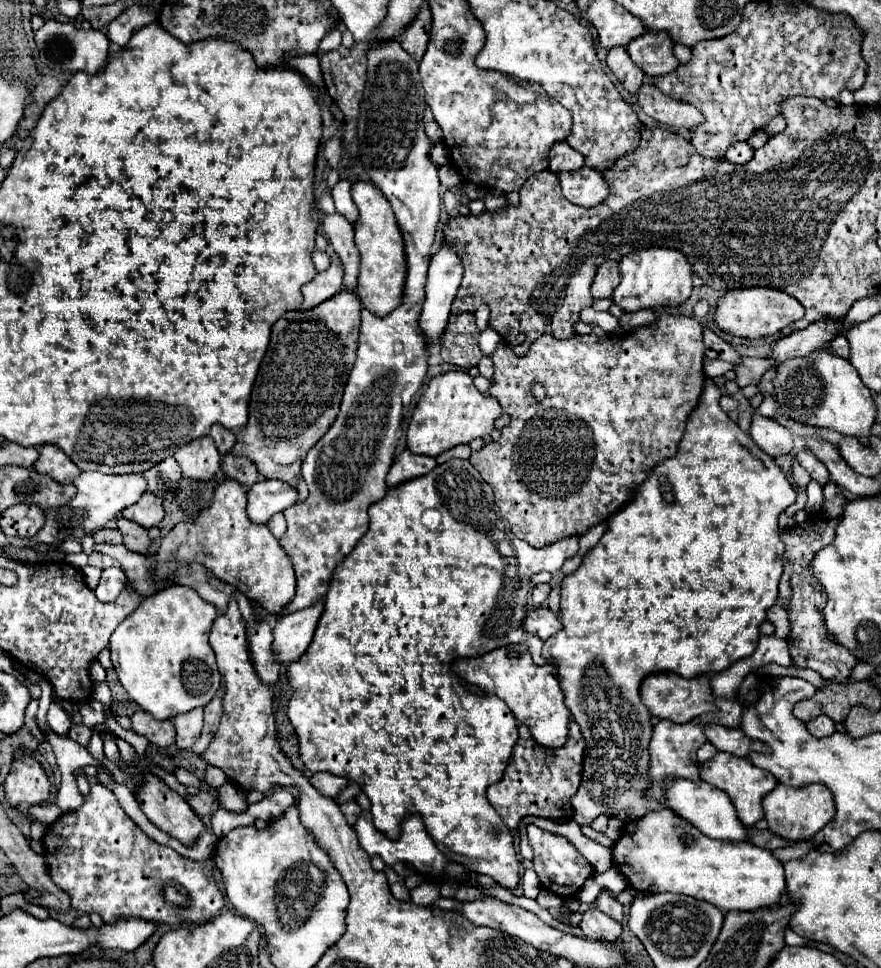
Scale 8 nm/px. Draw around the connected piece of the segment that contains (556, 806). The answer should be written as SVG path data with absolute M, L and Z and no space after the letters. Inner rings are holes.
M570 720L570 732L568 742L562 748L550 750L532 738L530 730L520 724L520 738L512 750L512 758L504 770L504 778L492 786L488 786L488 800L508 824L508 828L518 828L520 820L524 816L540 816L550 820L562 820L572 816L572 804L570 798L578 792L578 786L582 782L582 770L584 770L584 750L586 742L580 734L580 726L576 726L574 720Z

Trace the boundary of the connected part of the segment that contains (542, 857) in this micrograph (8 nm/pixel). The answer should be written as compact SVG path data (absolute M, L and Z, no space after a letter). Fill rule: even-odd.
M528 824L526 832L528 832L530 846L534 850L534 860L532 862L534 862L534 870L536 870L538 878L540 878L540 884L546 890L550 890L550 892L554 892L562 898L574 896L582 888L584 880L588 876L592 876L592 872L594 872L592 866L586 862L586 858L566 838L556 836L552 832L546 832L546 830L538 828L536 824Z

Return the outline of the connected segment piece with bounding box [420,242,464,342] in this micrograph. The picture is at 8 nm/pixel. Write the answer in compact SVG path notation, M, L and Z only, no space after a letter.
M442 242L430 262L428 270L428 284L426 284L426 302L420 314L420 328L428 342L436 340L450 316L450 304L458 292L462 282L462 262L460 256L454 252L450 242Z

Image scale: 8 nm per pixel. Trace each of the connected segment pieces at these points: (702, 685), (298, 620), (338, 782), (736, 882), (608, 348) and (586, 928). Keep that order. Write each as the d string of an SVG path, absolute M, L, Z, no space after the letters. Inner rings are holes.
M658 672L658 674L646 676L642 680L640 698L652 716L666 718L676 724L690 722L692 718L706 714L714 708L714 696L712 696L712 690L710 690L706 676L694 676L694 678L684 680L684 676L674 674L674 672Z
M322 600L316 606L284 614L274 626L274 660L290 664L298 660L312 642L318 618L322 614Z
M316 772L312 774L310 778L310 784L324 796L328 798L336 798L346 786L348 786L348 780L342 778L342 776L334 776L330 772Z
M668 806L656 812L644 814L638 822L624 824L622 838L612 848L614 866L628 878L628 884L638 892L676 892L698 900L712 902L720 910L756 910L772 906L786 890L784 868L772 856L772 852L758 848L750 842L724 842L704 836L688 820L674 814Z
M656 314L654 324L646 324L646 326L638 326L628 334L608 334L606 338L598 338L596 334L574 334L572 338L560 340L554 338L552 334L544 334L540 336L528 350L526 356L516 356L512 352L512 348L500 340L500 346L496 348L496 354L492 354L494 360L494 386L488 390L488 396L492 394L504 412L508 412L510 416L510 424L502 428L502 434L496 442L492 444L484 444L478 452L472 452L470 462L472 466L480 472L480 476L490 484L490 488L494 490L494 502L502 514L502 518L508 520L510 530L520 538L526 540L530 546L542 548L548 544L554 544L558 540L570 538L570 536L582 536L588 528L604 522L606 518L610 518L614 512L618 512L634 494L636 486L640 486L640 482L644 482L648 478L648 474L652 472L652 468L668 458L676 454L678 442L684 434L686 428L686 420L688 414L696 408L706 376L704 376L704 342L702 342L702 326L694 316L684 316L684 314ZM540 382L546 390L546 398L544 400L536 400L532 394L532 386Z
M592 908L582 914L580 928L586 938L600 938L600 940L608 940L608 942L618 940L620 932L622 932L620 922L616 922L608 914L604 914L600 910L592 910Z

